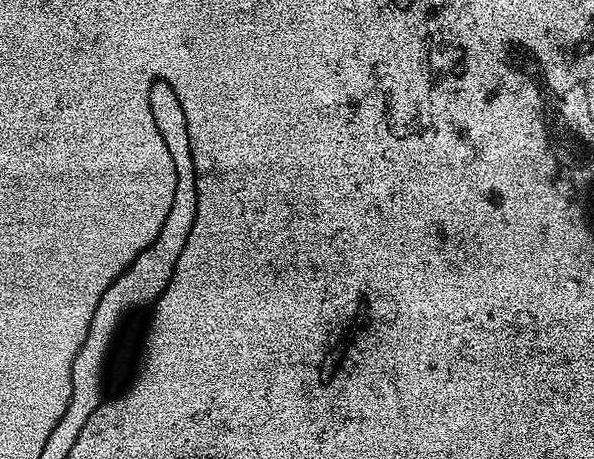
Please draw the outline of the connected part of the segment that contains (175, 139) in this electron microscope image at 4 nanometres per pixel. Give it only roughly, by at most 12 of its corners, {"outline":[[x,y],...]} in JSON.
{"outline":[[168,79],[151,110],[173,163],[171,210],[147,247],[176,266],[197,213],[187,118]]}

